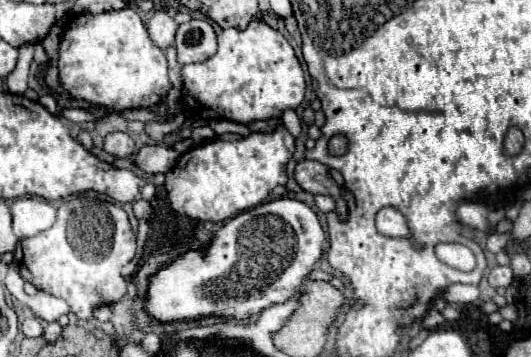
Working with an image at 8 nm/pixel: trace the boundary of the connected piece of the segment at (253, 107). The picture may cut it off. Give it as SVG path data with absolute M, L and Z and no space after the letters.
M254 19L246 29L224 29L218 35L218 51L204 63L184 65L184 101L200 117L214 113L218 119L252 123L258 119L282 117L284 109L296 109L306 93L304 71L288 39L262 19Z

